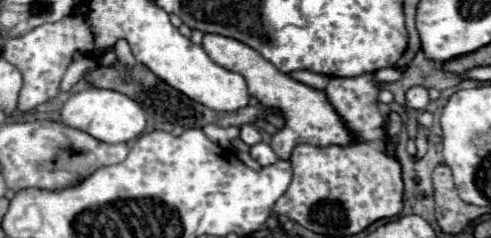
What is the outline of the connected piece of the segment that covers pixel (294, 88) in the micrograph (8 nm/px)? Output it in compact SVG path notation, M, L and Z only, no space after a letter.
M206 33L204 39L202 39L202 47L214 63L218 63L218 65L222 65L222 67L226 67L234 73L240 73L248 83L250 95L256 97L262 105L282 109L286 125L284 125L284 129L280 129L272 137L272 143L270 143L278 159L290 159L292 149L300 143L318 145L318 147L352 143L352 135L344 129L342 119L334 113L334 107L328 103L324 91L312 89L312 87L280 73L256 49L250 49L248 45L244 45L240 41L234 41L230 37L222 37L222 35L216 35L216 33Z

